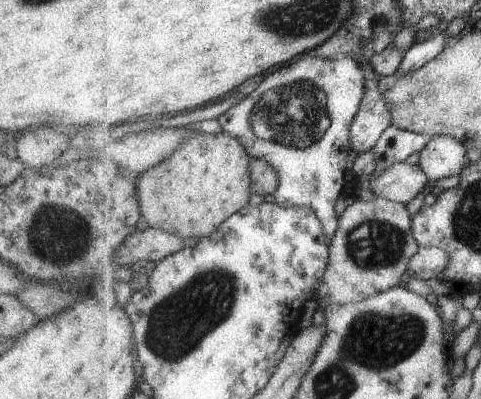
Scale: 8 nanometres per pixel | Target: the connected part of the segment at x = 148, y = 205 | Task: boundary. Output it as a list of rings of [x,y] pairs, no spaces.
[[[226,134],[194,135],[174,150],[172,157],[144,171],[138,181],[142,215],[155,228],[184,237],[210,237],[222,223],[250,203],[251,157],[238,139]]]

